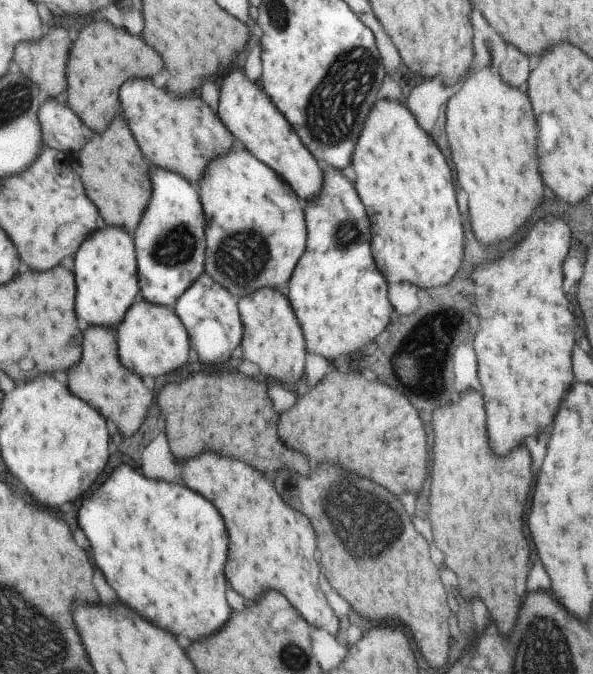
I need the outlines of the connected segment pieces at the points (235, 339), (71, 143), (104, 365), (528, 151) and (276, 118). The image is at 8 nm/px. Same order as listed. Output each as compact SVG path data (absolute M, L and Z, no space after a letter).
M204 274L175 306L184 324L191 334L192 346L197 351L199 360L206 364L224 364L232 358L234 350L240 346L242 324L236 308L236 300L230 296L210 275Z
M67 96L48 99L41 108L40 118L43 124L46 144L60 149L64 154L79 153L89 144L94 132L82 120L82 117L70 108Z
M92 326L86 332L84 362L70 372L70 384L76 388L76 392L80 392L80 396L84 396L84 400L88 400L88 404L96 404L96 408L100 408L108 420L116 422L124 436L134 436L140 432L140 426L144 426L148 412L156 402L156 396L146 382L123 363L118 332L110 327Z
M492 65L472 75L462 88L450 98L446 110L446 134L452 150L452 160L456 160L456 182L468 194L472 230L480 244L496 244L508 240L518 232L534 210L542 204L544 184L538 172L536 156L536 136L538 126L532 114L532 106L526 94L516 88L506 86Z
M241 68L232 72L223 81L217 109L217 115L235 135L237 143L248 148L258 160L274 169L298 194L298 198L308 202L322 192L322 180L325 178L318 162L282 112L276 108L260 82L246 80Z

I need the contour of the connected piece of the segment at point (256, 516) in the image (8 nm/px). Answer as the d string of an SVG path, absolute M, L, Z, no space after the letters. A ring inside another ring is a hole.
M210 452L190 458L180 466L186 484L196 488L196 492L204 492L204 496L220 508L218 512L226 522L230 534L226 576L232 588L246 600L258 600L266 590L284 592L284 596L288 596L288 600L304 612L308 624L336 634L338 618L328 606L318 582L321 566L314 558L314 528L306 516L282 502L272 486L272 478L260 474L242 461L228 460L224 455L216 456L216 453Z

